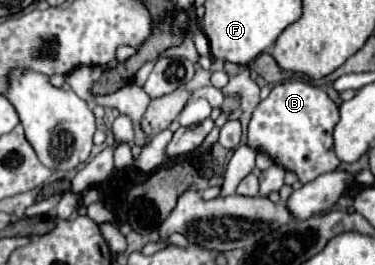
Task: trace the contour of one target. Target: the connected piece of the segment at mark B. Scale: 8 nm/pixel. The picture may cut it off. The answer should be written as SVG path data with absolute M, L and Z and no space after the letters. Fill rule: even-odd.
M285 81L275 85L269 97L255 107L247 127L247 145L263 151L283 169L293 171L301 183L309 183L321 173L337 169L341 163L331 153L331 129L335 121L339 121L337 105L323 89L303 81Z

